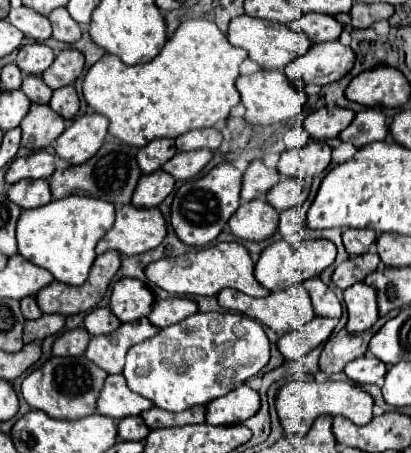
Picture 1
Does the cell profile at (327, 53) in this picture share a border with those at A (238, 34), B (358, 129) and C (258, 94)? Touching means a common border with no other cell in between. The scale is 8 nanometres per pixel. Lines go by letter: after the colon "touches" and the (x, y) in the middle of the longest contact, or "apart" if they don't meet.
A: touches (299, 56)
B: apart
C: touches (291, 81)

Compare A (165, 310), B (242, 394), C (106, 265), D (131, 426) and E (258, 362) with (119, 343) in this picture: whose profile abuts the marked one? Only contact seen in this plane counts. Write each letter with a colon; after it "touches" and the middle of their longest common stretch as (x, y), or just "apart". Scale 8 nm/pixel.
A: touches (153, 324)
B: apart
C: apart
D: apart
E: touches (136, 344)

